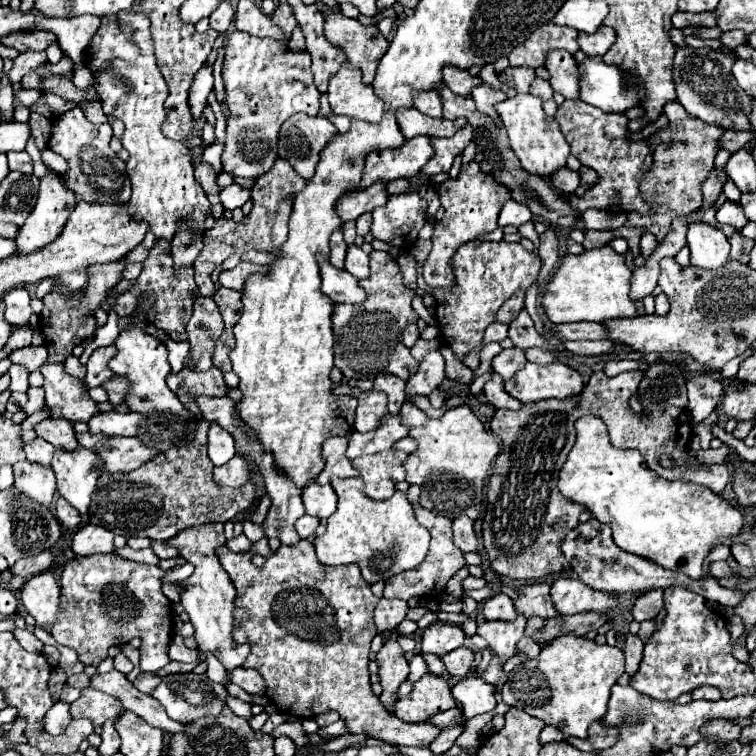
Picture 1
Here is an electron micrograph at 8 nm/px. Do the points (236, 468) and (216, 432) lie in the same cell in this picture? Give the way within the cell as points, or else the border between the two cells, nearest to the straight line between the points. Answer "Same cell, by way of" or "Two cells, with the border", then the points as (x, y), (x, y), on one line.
Two cells, with the border (215, 467), (223, 466), (224, 464), (226, 464), (226, 462), (229, 462), (232, 458), (234, 458), (235, 455), (237, 455)

